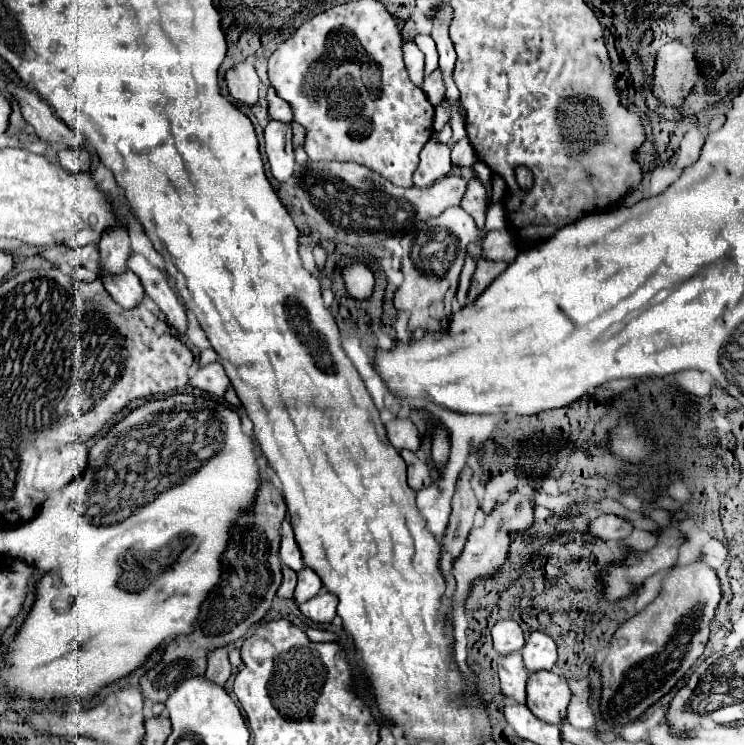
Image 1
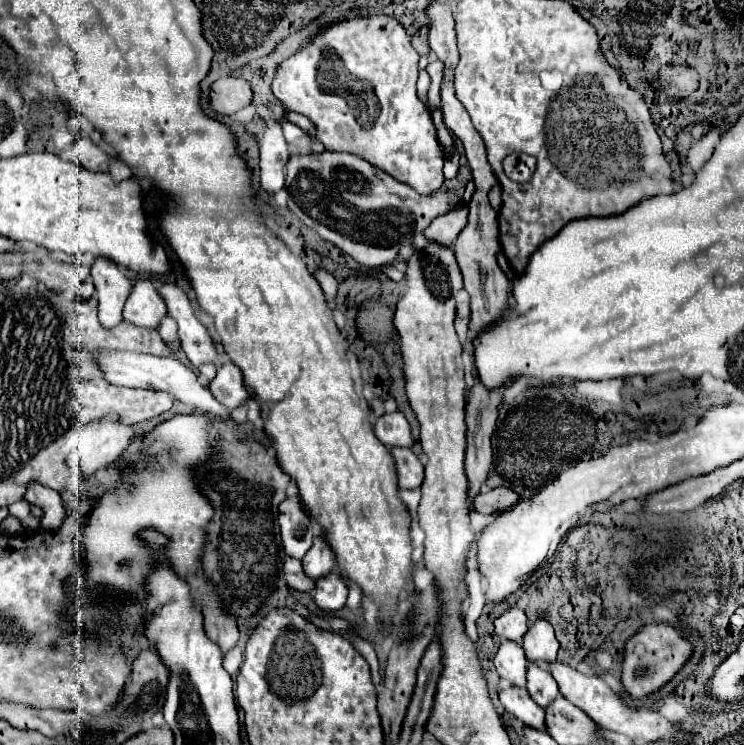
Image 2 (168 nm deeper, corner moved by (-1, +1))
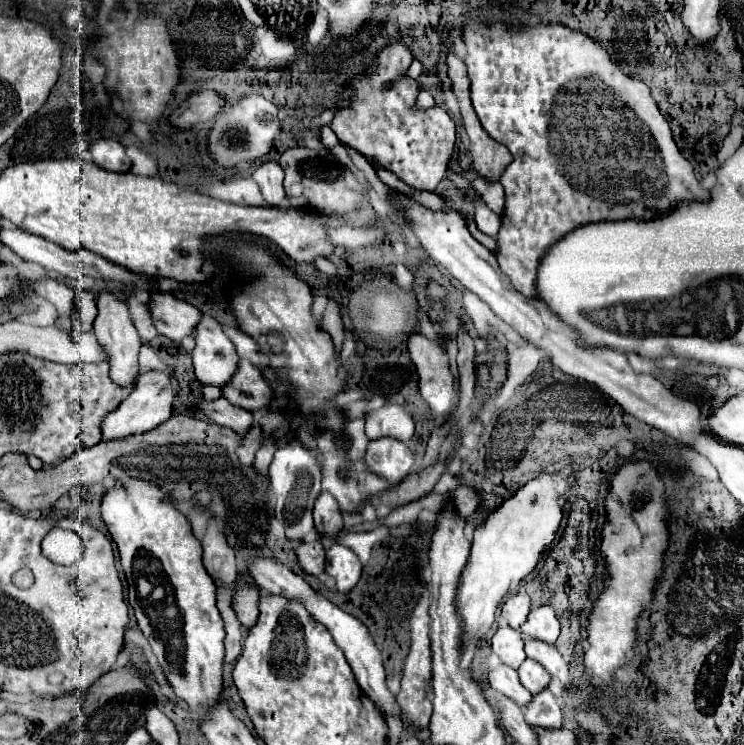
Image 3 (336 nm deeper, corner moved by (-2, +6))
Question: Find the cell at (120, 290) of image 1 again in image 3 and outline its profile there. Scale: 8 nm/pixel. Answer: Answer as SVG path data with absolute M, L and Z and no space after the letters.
M158 289L150 293L148 311L156 331L172 341L180 341L182 337L192 335L200 315L200 311L190 303L178 299L168 291L158 291Z

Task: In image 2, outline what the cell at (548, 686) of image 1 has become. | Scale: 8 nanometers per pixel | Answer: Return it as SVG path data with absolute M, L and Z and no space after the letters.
M529 664L527 668L527 690L541 708L547 708L547 704L553 702L559 694L559 688L553 676L539 664Z

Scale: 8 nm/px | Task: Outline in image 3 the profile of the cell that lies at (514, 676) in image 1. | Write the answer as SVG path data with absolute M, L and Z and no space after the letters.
M500 625L500 629L492 637L492 651L500 657L504 665L518 669L526 659L522 633L516 629L510 629L508 625Z

